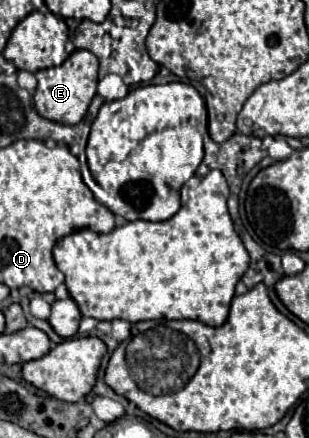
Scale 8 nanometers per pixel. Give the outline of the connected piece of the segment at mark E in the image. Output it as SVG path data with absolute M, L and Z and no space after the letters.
M77 49L59 67L37 71L35 73L37 89L33 93L33 103L37 113L45 119L65 125L79 123L85 117L93 95L97 93L97 69L99 69L97 57L91 51Z

